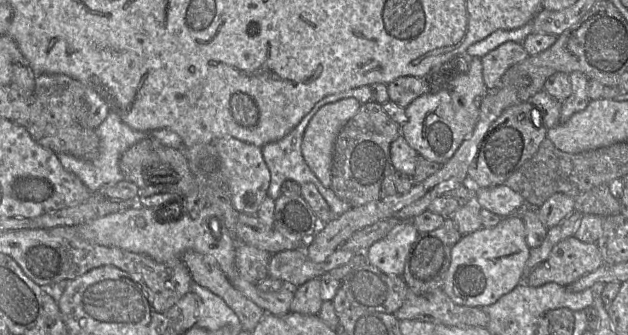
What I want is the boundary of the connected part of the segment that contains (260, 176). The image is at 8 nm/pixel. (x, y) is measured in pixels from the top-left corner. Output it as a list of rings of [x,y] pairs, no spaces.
[[[221,137],[215,147],[223,165],[226,185],[231,193],[232,204],[238,212],[256,215],[263,199],[268,195],[271,174],[261,147],[243,142],[235,137]]]

